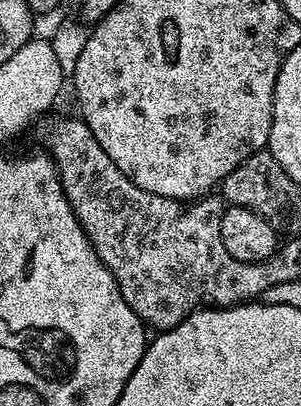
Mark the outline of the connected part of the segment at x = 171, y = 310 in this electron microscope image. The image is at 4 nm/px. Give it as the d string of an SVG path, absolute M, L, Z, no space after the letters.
M74 118L74 120L51 121L45 128L45 144L44 147L47 149L48 155L53 157L53 163L57 166L57 177L61 179L61 185L67 194L67 202L71 202L71 210L75 210L75 218L79 218L95 254L99 254L103 266L107 266L107 270L111 270L115 282L121 288L123 302L127 302L127 306L131 306L131 310L135 310L141 323L150 329L174 328L179 326L179 322L186 320L192 312L203 308L231 308L235 304L256 301L258 298L264 297L266 290L275 286L283 278L280 266L273 264L274 262L248 264L239 262L239 258L231 258L231 254L227 254L227 246L223 246L223 234L221 233L223 204L220 199L217 201L209 200L213 198L201 198L196 202L182 202L163 198L159 194L151 194L147 190L139 190L139 186L135 186L135 182L131 182L127 178L127 174L123 174L123 170L119 170L119 166L115 166L115 162L111 162L111 158L107 158L103 146L99 146L99 142L95 142L95 134L91 134L91 130L85 125L84 120Z

